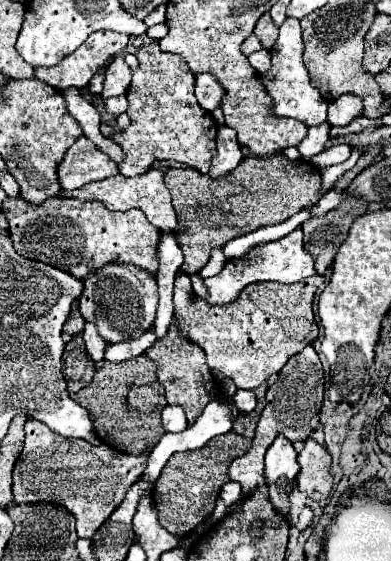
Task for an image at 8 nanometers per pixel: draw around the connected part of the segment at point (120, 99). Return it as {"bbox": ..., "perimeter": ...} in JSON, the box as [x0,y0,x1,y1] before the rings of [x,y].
{"bbox":[103,94,127,116],"perimeter":[[[121,94],[121,96],[113,96],[113,98],[105,98],[103,100],[103,108],[107,114],[111,116],[117,116],[121,112],[127,110],[127,98]]]}

